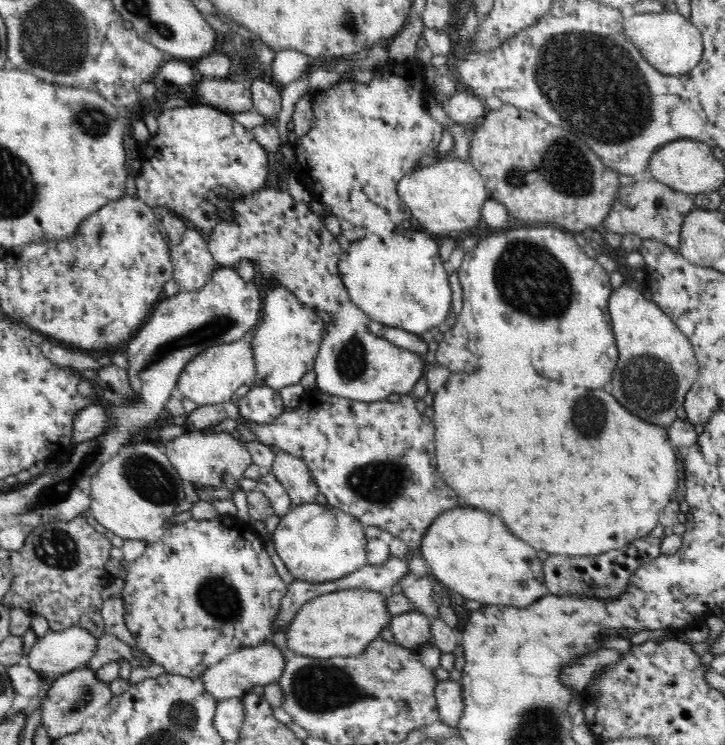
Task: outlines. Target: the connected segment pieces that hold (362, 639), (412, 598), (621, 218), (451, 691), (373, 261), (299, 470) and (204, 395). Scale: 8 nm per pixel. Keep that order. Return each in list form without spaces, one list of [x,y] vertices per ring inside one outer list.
[[[348,588],[348,590],[328,592],[328,594],[322,594],[320,596],[316,596],[316,598],[312,598],[312,600],[308,600],[308,602],[305,602],[302,608],[298,610],[298,613],[296,614],[296,616],[294,616],[294,620],[292,620],[291,624],[287,628],[287,647],[289,648],[290,653],[320,659],[332,659],[333,657],[355,657],[359,654],[362,654],[366,650],[366,647],[374,639],[377,639],[380,636],[381,630],[386,625],[390,626],[393,616],[388,613],[388,607],[386,607],[385,598],[385,593],[376,592],[375,590],[366,590],[365,588]]]
[[[411,572],[406,573],[400,580],[399,585],[403,590],[403,595],[416,607],[419,614],[425,615],[429,620],[439,619],[436,608],[431,606],[430,597],[435,580],[429,577],[419,577]]]
[[[655,180],[622,185],[617,199],[612,203],[609,215],[601,222],[599,230],[604,234],[638,234],[642,239],[654,239],[678,250],[681,240],[681,224],[688,212],[692,212],[690,196]]]
[[[440,681],[434,690],[439,720],[456,727],[464,710],[463,688],[458,681]]]
[[[405,226],[395,228],[394,232],[346,241],[338,260],[338,269],[350,301],[358,305],[372,321],[420,335],[422,332],[434,332],[450,314],[452,288],[448,278],[452,272],[442,263],[436,240],[424,230],[416,231]]]
[[[281,450],[275,453],[271,473],[284,486],[294,506],[316,502],[319,489],[302,459]]]
[[[257,326],[250,328],[244,338],[236,342],[208,347],[204,352],[194,356],[178,378],[176,392],[197,406],[212,406],[222,402],[236,401],[237,396],[250,388],[256,376],[255,360],[252,352],[253,332]]]

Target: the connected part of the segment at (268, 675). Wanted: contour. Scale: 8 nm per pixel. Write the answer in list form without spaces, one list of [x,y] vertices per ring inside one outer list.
[[[267,641],[260,646],[241,648],[225,656],[216,664],[209,666],[200,676],[200,679],[206,690],[218,701],[241,698],[252,686],[264,686],[278,682],[284,672],[285,662],[286,657],[282,651],[273,645],[272,641]]]

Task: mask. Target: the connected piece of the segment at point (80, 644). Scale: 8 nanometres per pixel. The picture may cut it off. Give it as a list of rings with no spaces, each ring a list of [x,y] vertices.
[[[78,626],[60,632],[49,630],[26,656],[26,663],[39,676],[56,679],[83,667],[93,657],[98,638]]]

